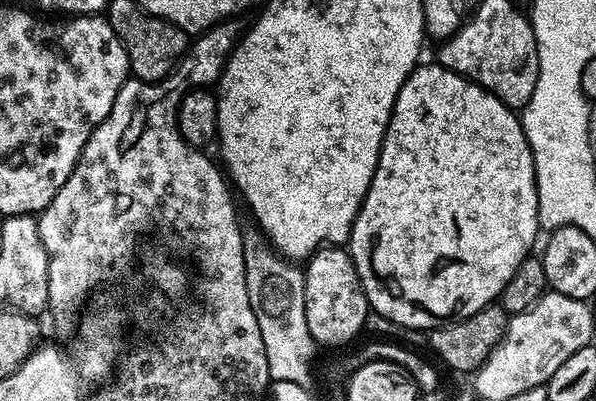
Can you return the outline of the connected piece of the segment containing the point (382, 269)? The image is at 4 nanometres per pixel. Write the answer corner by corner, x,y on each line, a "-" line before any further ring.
437,62
419,63
404,82
400,94
394,103
392,118
388,122
386,137
380,150
380,158
376,166
376,174
368,186
368,194
360,206
350,231
348,251
358,271
366,301
375,313
379,312
386,320
399,324
402,328
423,328
429,330
440,328
444,324
452,324
455,320
463,320
501,297
504,286
508,286
508,278
516,274
516,266
531,255
534,239
540,235
538,227
538,199
536,198
536,174
532,162
532,150
528,146
528,138
522,129
519,113
510,108
500,98
496,98
488,90
484,90
471,80
465,80
460,74
442,67

